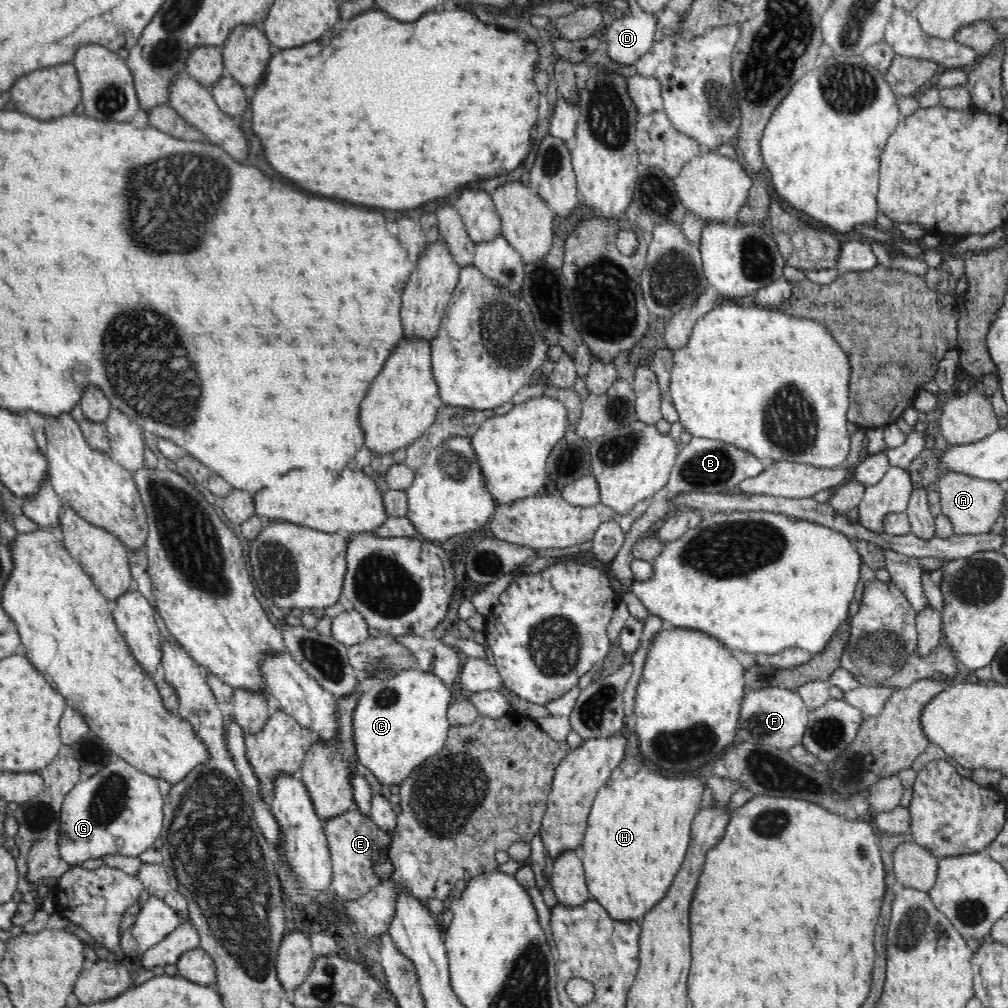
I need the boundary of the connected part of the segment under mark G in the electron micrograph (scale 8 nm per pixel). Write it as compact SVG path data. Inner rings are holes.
M114 757L86 781L78 781L61 803L56 840L60 856L70 865L106 855L140 856L163 831L163 798L154 777Z

